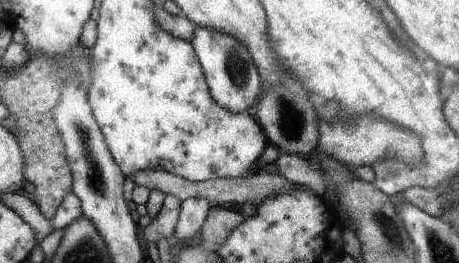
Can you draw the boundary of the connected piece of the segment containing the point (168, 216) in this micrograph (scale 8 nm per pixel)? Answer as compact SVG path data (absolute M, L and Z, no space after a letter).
M167 195L156 217L143 229L140 230L140 239L145 247L149 243L158 245L161 239L168 239L174 232L180 215L181 201Z

